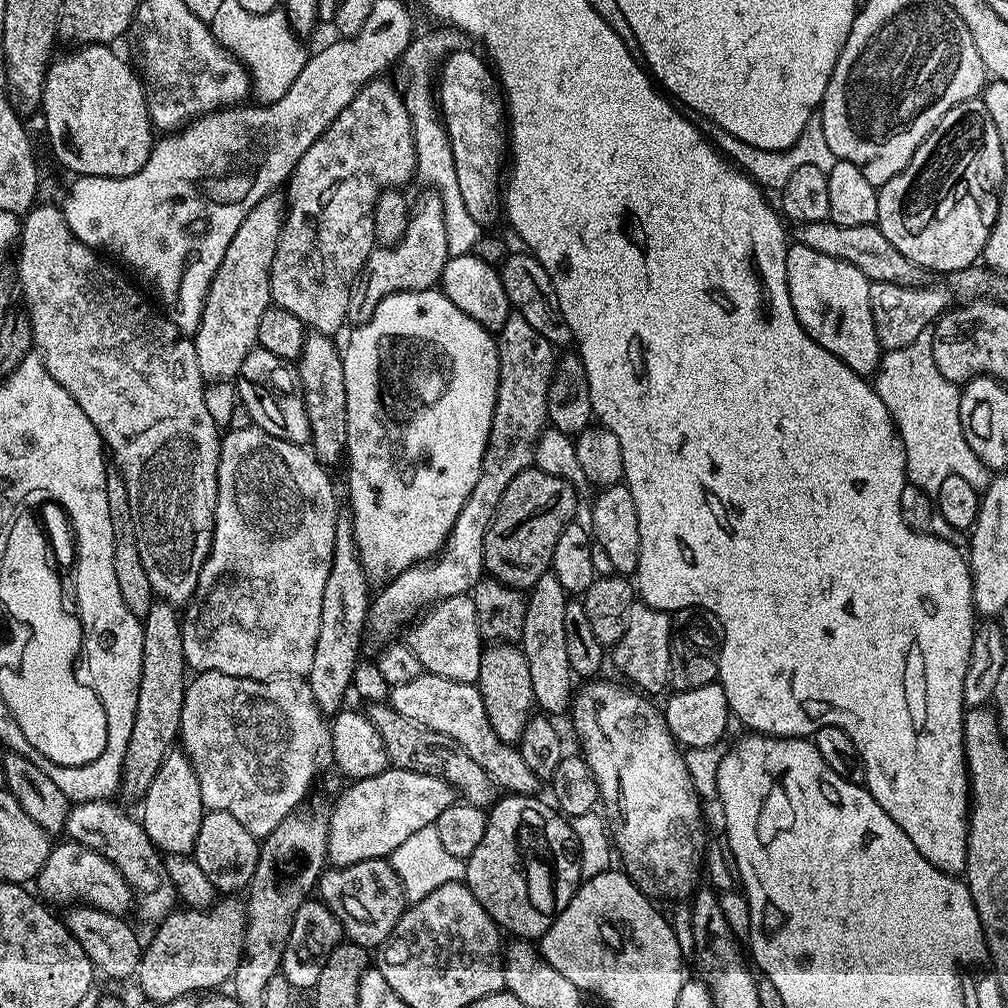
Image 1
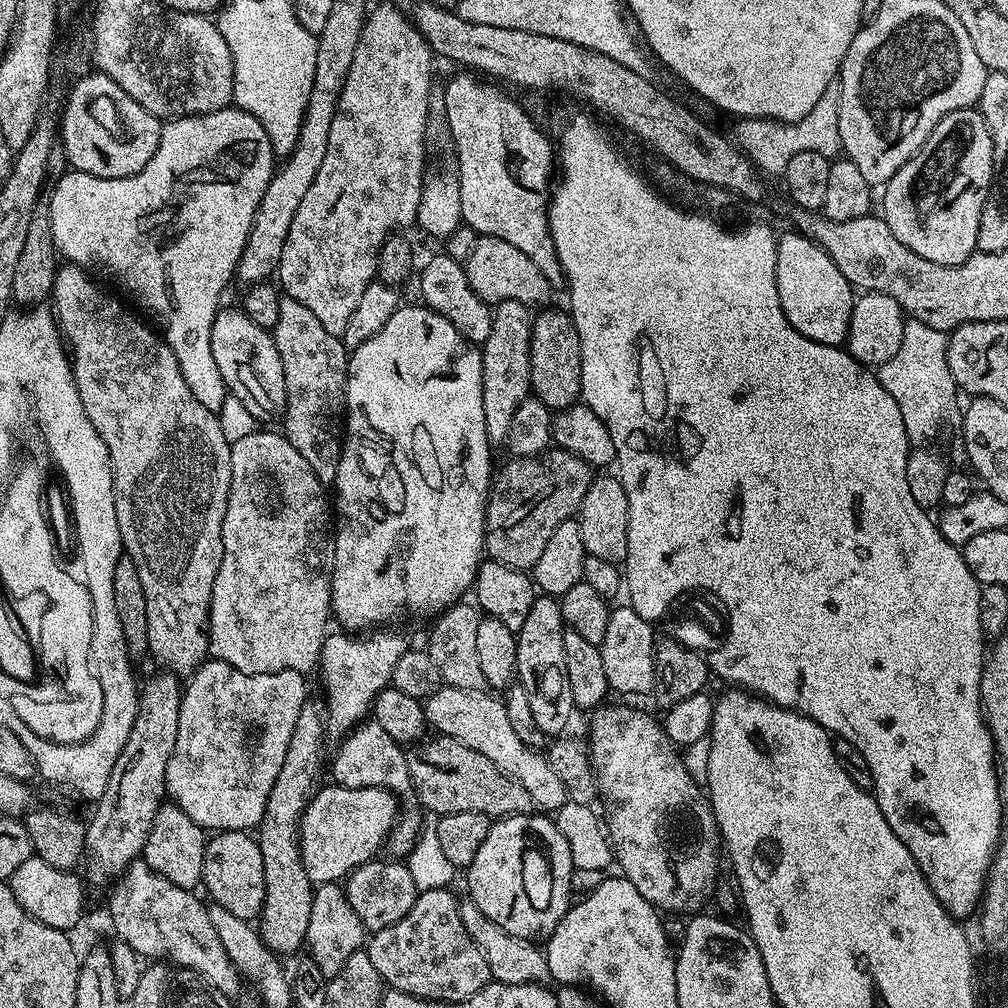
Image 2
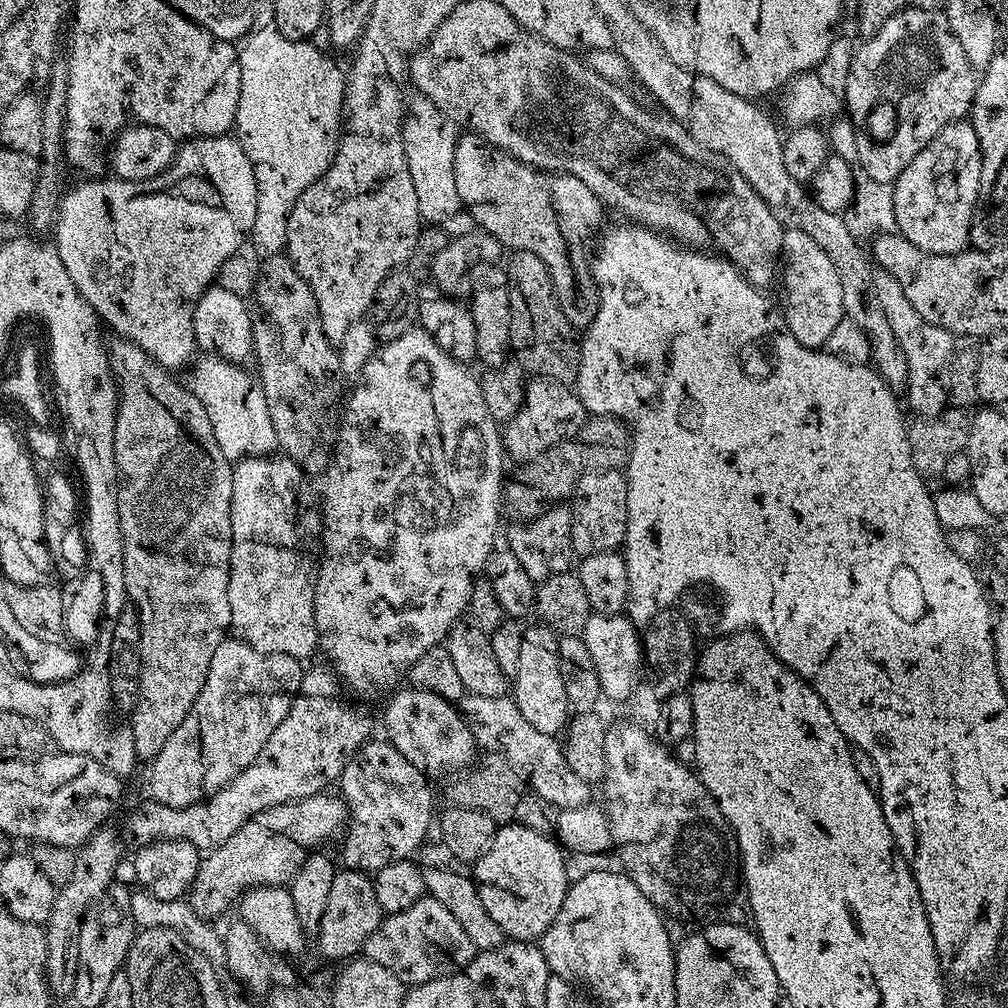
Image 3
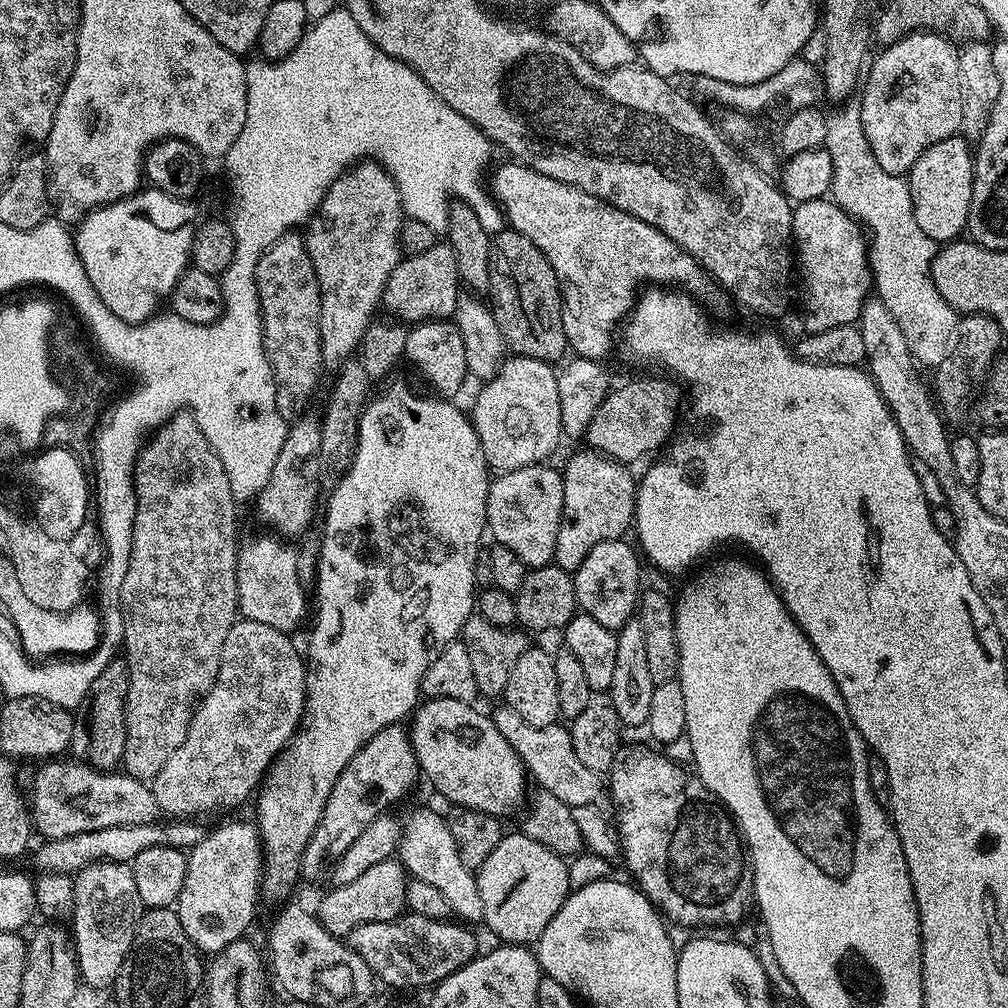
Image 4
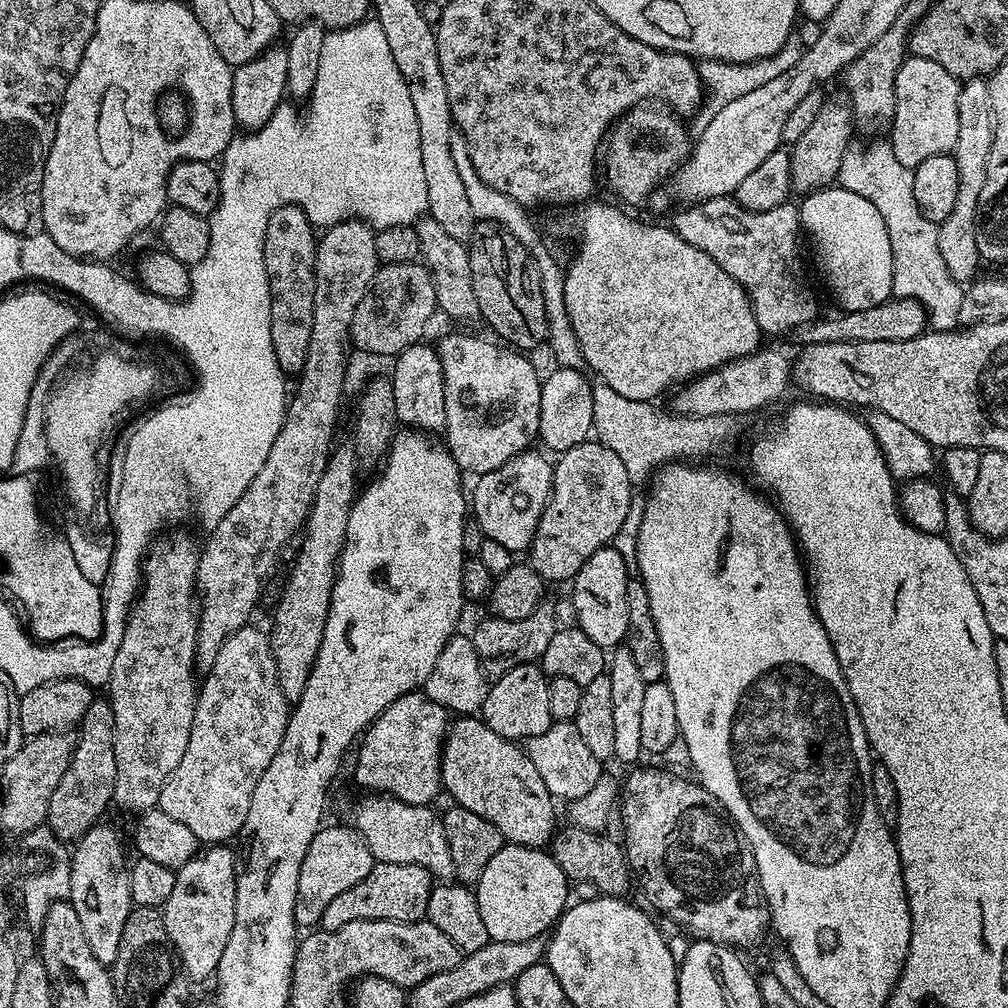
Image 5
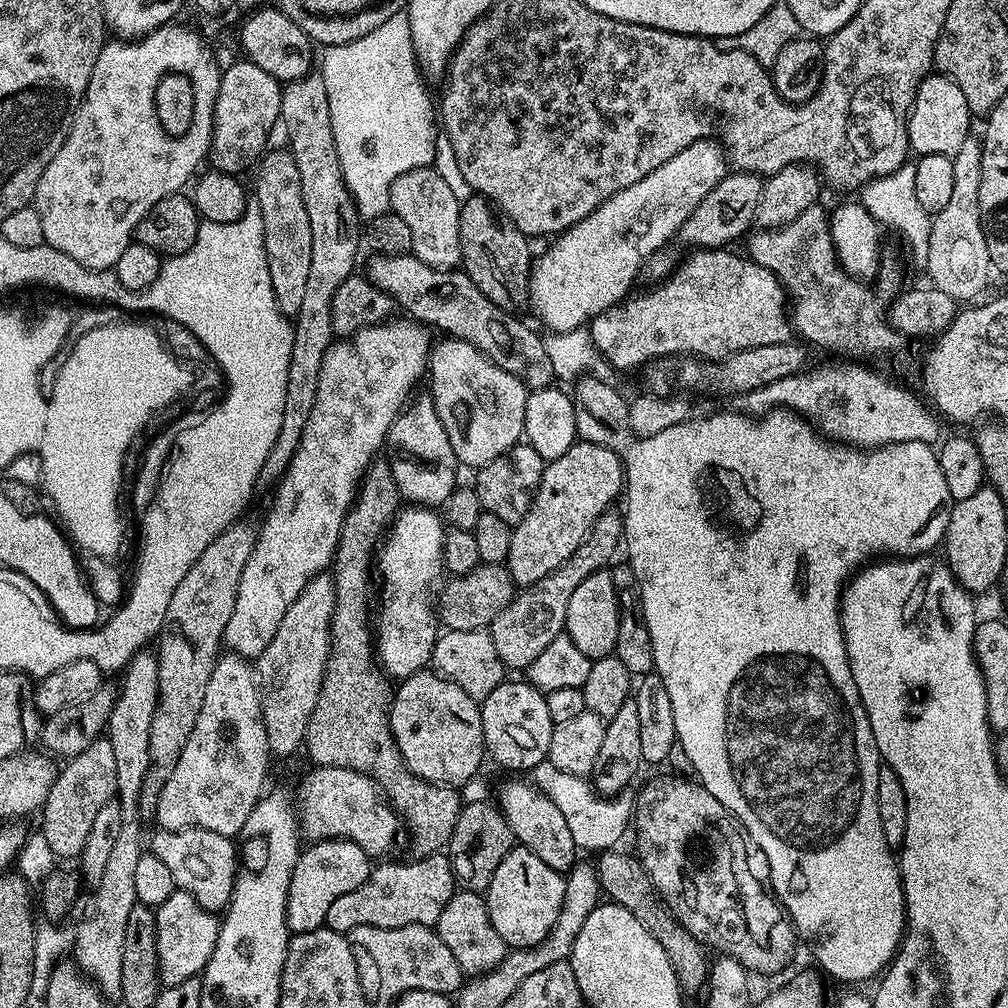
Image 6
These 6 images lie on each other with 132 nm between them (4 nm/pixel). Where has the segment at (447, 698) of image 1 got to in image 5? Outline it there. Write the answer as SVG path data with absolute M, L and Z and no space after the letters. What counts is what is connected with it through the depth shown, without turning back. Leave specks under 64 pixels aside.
M553 722L542 734L528 739L526 751L530 762L534 762L534 770L538 770L542 782L546 782L546 790L550 790L550 794L560 802L582 798L597 785L602 773L602 762L594 758L594 753L586 746L582 734L578 734L575 722Z

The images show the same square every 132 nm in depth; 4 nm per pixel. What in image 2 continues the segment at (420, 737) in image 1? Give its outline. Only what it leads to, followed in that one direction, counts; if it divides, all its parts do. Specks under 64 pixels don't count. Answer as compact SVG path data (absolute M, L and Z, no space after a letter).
M439 734L433 737L433 740L424 738L413 743L404 753L412 779L412 792L420 799L419 807L425 813L433 812L433 817L436 818L446 814L467 812L486 814L489 818L495 817L498 773L494 762L490 762L490 758L483 754L478 754L478 750L462 746L462 742L454 738Z

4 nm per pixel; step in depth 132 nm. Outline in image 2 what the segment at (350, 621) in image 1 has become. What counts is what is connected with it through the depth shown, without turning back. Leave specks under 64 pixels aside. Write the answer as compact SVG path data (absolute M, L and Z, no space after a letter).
M309 698L304 701L302 710L298 710L298 722L294 726L294 734L290 738L290 746L286 750L286 762L282 762L282 770L270 790L270 798L266 802L264 816L258 825L258 839L262 850L262 866L264 867L264 909L260 912L258 931L264 944L271 952L285 954L296 952L305 947L306 930L310 926L310 906L314 885L306 874L306 866L300 857L300 819L311 803L320 780L320 763L324 760L324 740L326 741L326 704L323 699Z

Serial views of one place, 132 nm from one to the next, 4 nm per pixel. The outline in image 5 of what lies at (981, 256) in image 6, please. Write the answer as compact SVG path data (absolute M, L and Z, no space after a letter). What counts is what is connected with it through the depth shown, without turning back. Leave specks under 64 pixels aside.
M987 79L966 80L960 85L958 94L958 142L950 153L958 166L958 199L954 201L954 210L938 226L938 248L942 259L946 261L946 270L950 270L950 278L964 286L977 279L976 267L982 264L976 237L976 211L978 210L978 194L982 194L982 186L986 183L986 162L990 162L990 146L994 146L994 98L990 98L990 86Z

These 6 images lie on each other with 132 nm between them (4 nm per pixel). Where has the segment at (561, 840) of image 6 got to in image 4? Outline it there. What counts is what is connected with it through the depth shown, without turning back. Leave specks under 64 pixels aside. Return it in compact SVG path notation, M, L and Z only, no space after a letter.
M428 698L411 713L411 720L412 749L423 779L428 779L449 805L478 810L497 818L512 816L525 807L530 792L529 777L491 715L483 716L476 706L454 698Z

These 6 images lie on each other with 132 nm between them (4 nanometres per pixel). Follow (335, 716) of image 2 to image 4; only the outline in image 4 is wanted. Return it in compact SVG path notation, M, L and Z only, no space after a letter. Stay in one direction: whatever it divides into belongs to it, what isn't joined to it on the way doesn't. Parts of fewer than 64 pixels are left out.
M172 818L169 824L160 825L160 822L143 824L142 826L110 826L106 830L90 830L86 834L70 834L70 838L44 840L41 848L36 852L37 869L40 872L53 872L75 877L86 866L106 862L118 862L131 865L142 850L150 850L150 846L170 846L181 850L192 849L206 834L203 823L192 818Z

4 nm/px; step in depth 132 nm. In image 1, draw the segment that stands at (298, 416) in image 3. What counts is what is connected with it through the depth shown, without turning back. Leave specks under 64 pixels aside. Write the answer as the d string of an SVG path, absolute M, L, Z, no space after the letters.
M309 331L304 337L298 361L300 385L306 402L306 418L310 422L310 450L325 466L333 466L345 457L348 447L348 419L346 418L346 378L344 358L337 341L321 332Z

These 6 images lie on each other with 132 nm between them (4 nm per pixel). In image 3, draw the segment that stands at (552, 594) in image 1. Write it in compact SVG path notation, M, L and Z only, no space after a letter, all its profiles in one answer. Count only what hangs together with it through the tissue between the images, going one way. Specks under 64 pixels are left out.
M543 626L535 627L529 627L522 638L522 651L514 677L514 699L530 726L542 734L559 737L570 719L570 709L566 702L562 670L558 666L558 637L555 632L549 632Z

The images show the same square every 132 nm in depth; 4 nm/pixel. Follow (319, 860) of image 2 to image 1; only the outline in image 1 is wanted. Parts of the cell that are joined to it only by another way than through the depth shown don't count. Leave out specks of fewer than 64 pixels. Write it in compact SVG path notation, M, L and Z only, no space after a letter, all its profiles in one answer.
M391 766L382 774L351 781L347 786L349 788L337 798L336 805L328 812L328 864L338 868L363 860L391 857L392 852L398 850L406 838L410 838L410 834L422 830L422 826L435 824L438 814L442 814L446 806L457 803L458 800L456 789L442 778Z

